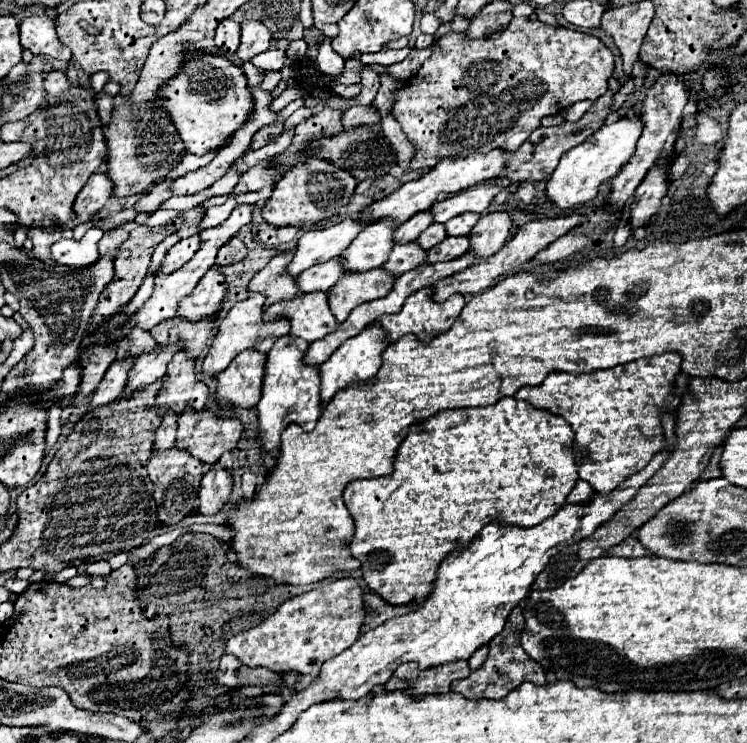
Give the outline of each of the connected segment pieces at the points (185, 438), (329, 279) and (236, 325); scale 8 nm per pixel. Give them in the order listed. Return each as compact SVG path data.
M210 410L184 412L178 418L176 448L190 452L202 464L216 464L224 452L236 448L242 434L242 422L216 418Z
M328 260L326 264L316 264L314 268L308 268L296 278L300 294L310 292L328 292L338 278L342 276L342 270L338 268L338 260Z
M250 296L242 302L236 302L230 312L226 314L226 318L220 322L220 328L218 328L218 334L202 362L202 374L206 376L216 376L220 374L222 370L228 368L228 364L242 352L242 350L248 350L248 348L254 348L262 354L268 354L270 348L274 346L276 338L280 336L286 336L288 330L290 330L290 322L288 320L276 320L274 324L266 324L262 322L262 306L264 306L264 296Z

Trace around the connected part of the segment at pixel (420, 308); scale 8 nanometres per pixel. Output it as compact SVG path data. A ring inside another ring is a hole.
M422 288L422 292L414 292L414 296L406 298L406 302L404 302L404 306L402 306L402 310L398 314L394 314L394 316L380 316L378 318L382 330L386 332L386 340L388 342L396 342L396 340L400 340L406 334L414 334L418 340L428 342L430 338L434 338L434 336L438 336L442 332L448 332L452 328L454 320L458 318L460 310L466 304L464 296L454 294L446 302L432 302L430 296L432 296L432 288Z

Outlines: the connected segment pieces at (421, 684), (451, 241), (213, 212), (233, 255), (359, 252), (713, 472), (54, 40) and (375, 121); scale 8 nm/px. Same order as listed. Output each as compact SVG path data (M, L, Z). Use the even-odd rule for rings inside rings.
M458 660L458 664L446 664L446 668L428 668L426 672L418 672L416 664L400 664L394 676L408 682L406 690L412 696L446 694L450 692L450 684L454 680L470 676L470 668L466 660Z
M446 236L446 240L442 240L440 244L436 244L434 248L430 248L426 252L426 264L436 264L436 262L446 262L446 260L454 260L458 256L462 256L462 252L468 252L470 242L468 236Z
M230 196L226 204L210 208L210 210L206 212L204 220L200 222L200 224L202 224L202 228L210 228L210 226L218 226L218 224L222 224L222 222L224 222L224 220L230 216L232 208L234 208L234 206L238 206L238 204L240 204L240 200L238 200L238 198L232 198L232 196Z
M232 238L230 242L226 242L222 246L222 250L218 252L216 256L216 266L228 266L228 264L236 264L236 262L242 262L246 258L248 250L246 246L242 244L242 240L238 238Z
M378 220L366 226L340 256L344 272L368 272L380 268L394 246L394 230L396 226L392 220Z
M718 446L710 458L710 464L706 466L706 472L700 474L700 480L712 480L712 478L720 478L722 470L720 470L720 456L722 456L722 446Z
M46 14L24 18L20 24L20 42L22 48L30 50L32 54L44 54L67 62L71 59L71 50L60 44L54 22Z
M372 106L350 108L342 116L342 124L344 124L344 130L352 130L356 126L368 126L368 128L374 130L374 134L382 132L382 128L380 128L380 114Z

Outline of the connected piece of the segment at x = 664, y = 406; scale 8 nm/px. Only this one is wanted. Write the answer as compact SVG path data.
M668 352L668 354L660 354L660 356L652 356L652 358L642 358L642 360L636 360L636 362L630 362L630 364L620 364L618 368L608 368L608 370L602 370L602 372L594 372L594 374L582 374L582 376L570 376L570 374L562 374L562 372L556 372L556 374L550 374L544 384L540 384L538 388L520 388L516 392L514 398L518 400L526 400L530 406L534 408L542 408L542 410L550 410L552 414L558 414L562 416L570 426L572 430L576 432L576 452L580 454L578 456L578 466L580 466L580 478L586 480L598 494L608 494L612 492L614 488L618 488L628 476L640 472L652 456L656 456L660 452L660 448L664 448L664 428L662 428L662 414L668 412L668 410L676 410L682 402L682 398L678 396L676 392L676 378L678 374L682 372L682 356L678 352Z

